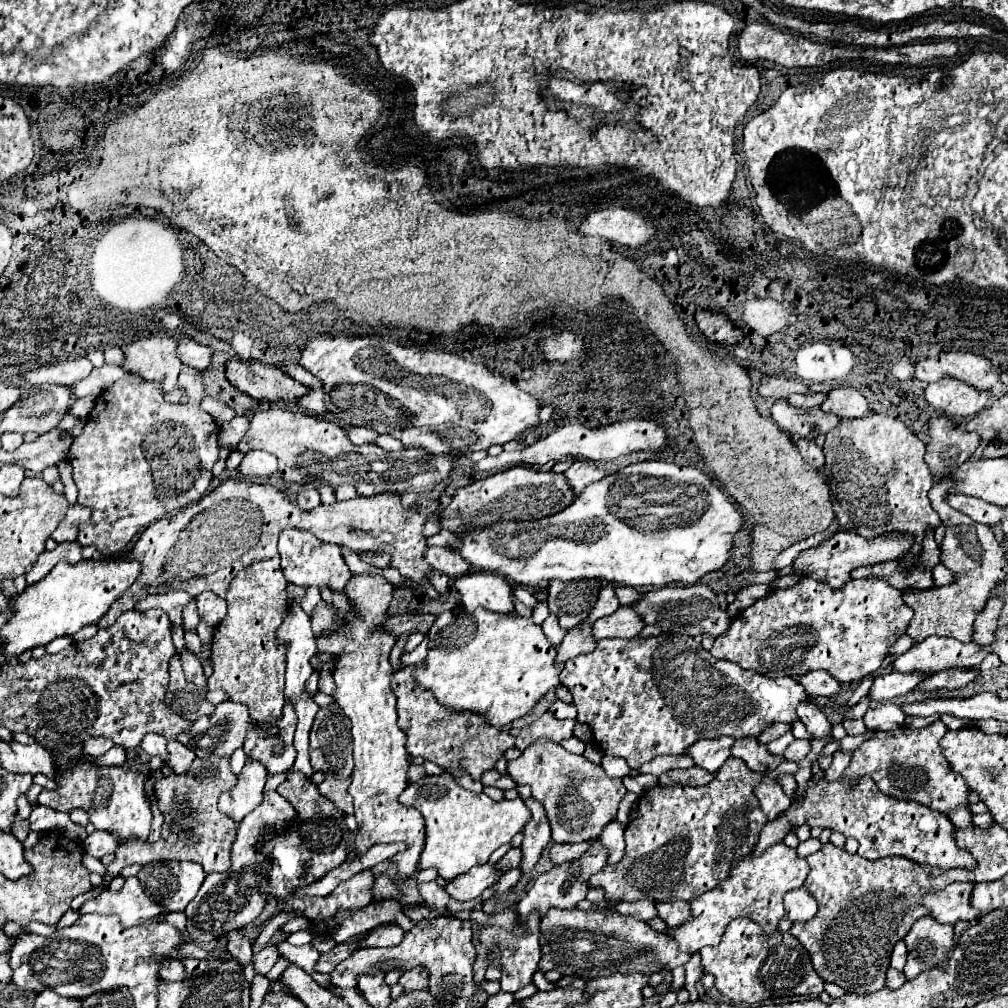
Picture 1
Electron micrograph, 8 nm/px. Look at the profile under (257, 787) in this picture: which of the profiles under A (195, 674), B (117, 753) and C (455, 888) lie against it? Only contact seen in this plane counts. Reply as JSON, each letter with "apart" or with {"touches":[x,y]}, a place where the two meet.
{"A":"apart","B":"apart","C":"apart"}

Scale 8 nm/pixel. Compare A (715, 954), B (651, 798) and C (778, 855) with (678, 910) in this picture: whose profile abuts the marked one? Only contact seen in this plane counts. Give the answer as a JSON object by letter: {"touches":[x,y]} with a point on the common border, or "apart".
{"A":"apart","B":{"touches":[673,900]},"C":{"touches":[688,921]}}

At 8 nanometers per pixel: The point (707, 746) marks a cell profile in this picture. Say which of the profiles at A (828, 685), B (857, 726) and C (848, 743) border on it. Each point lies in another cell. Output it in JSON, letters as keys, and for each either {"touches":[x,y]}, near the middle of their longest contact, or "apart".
{"A":"apart","B":"apart","C":"apart"}

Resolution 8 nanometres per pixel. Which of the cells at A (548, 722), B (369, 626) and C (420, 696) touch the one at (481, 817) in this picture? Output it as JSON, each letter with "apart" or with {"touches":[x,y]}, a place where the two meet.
{"A":"apart","B":{"touches":[421,817]},"C":{"touches":[451,775]}}

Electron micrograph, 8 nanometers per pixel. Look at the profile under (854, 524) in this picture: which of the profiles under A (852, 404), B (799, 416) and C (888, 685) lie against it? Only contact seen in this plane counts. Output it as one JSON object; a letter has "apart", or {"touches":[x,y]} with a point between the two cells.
{"A":{"touches":[857,418]},"B":{"touches":[834,427]},"C":"apart"}

